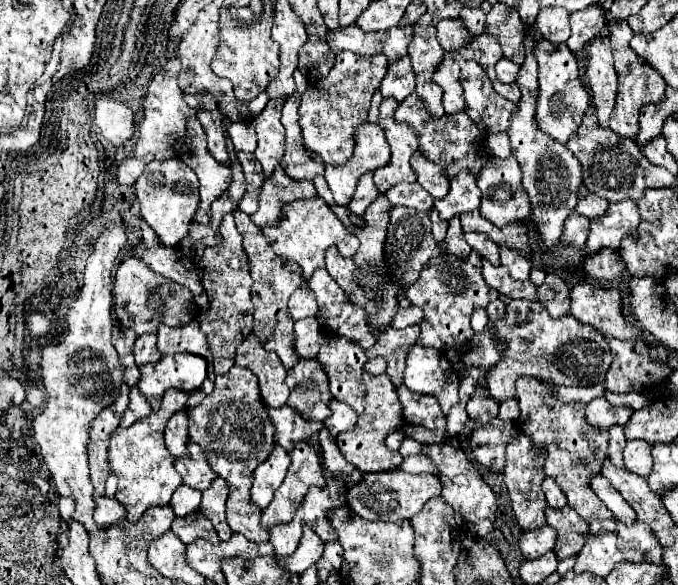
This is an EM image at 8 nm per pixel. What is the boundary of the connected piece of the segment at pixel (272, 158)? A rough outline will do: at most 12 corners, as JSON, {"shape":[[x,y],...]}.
{"shape":[[268,101],[252,121],[258,135],[254,155],[264,175],[284,153],[282,101]]}

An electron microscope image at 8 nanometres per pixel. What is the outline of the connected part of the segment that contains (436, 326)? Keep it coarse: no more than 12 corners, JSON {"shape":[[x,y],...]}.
{"shape":[[440,253],[406,299],[424,311],[418,345],[470,343],[470,313],[498,299],[482,257]]}

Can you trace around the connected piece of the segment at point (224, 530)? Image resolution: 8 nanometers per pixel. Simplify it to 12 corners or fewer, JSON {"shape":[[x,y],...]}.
{"shape":[[216,477],[202,491],[200,511],[212,521],[222,541],[232,529],[224,517],[226,481]]}

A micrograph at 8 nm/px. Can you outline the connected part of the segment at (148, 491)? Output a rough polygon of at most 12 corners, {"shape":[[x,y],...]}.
{"shape":[[188,393],[110,437],[126,519],[166,505],[182,485],[164,445]]}

